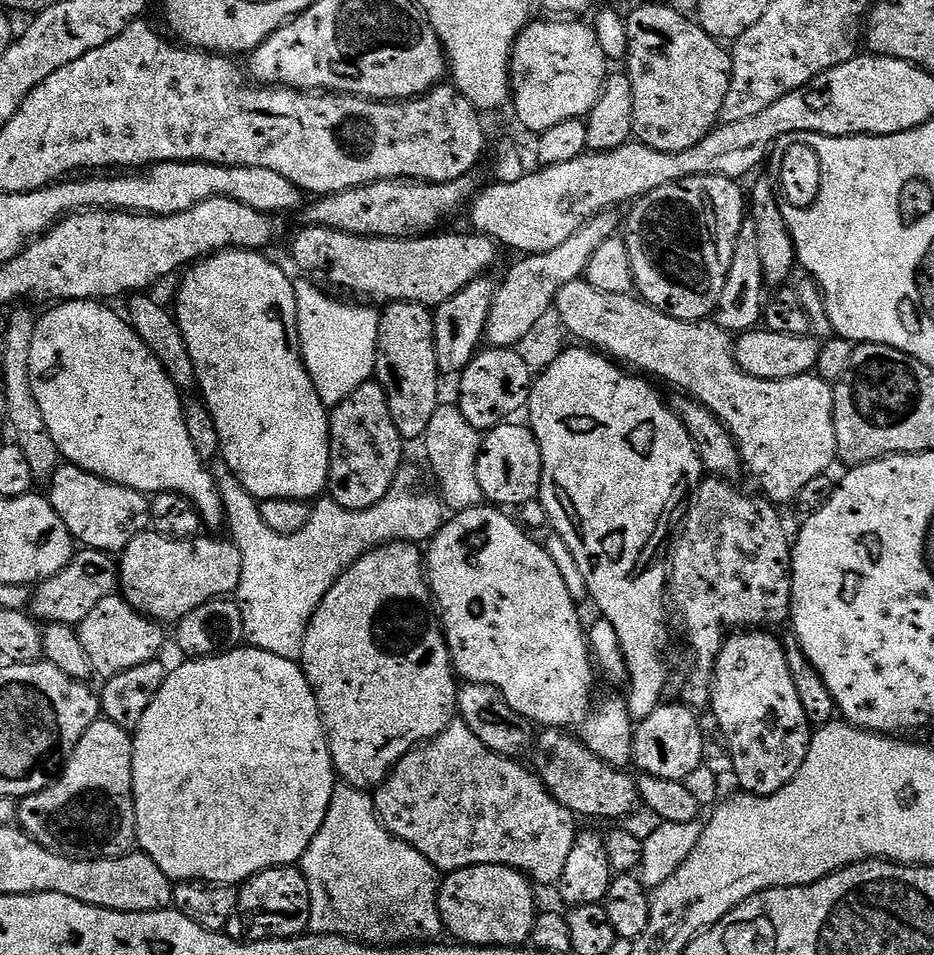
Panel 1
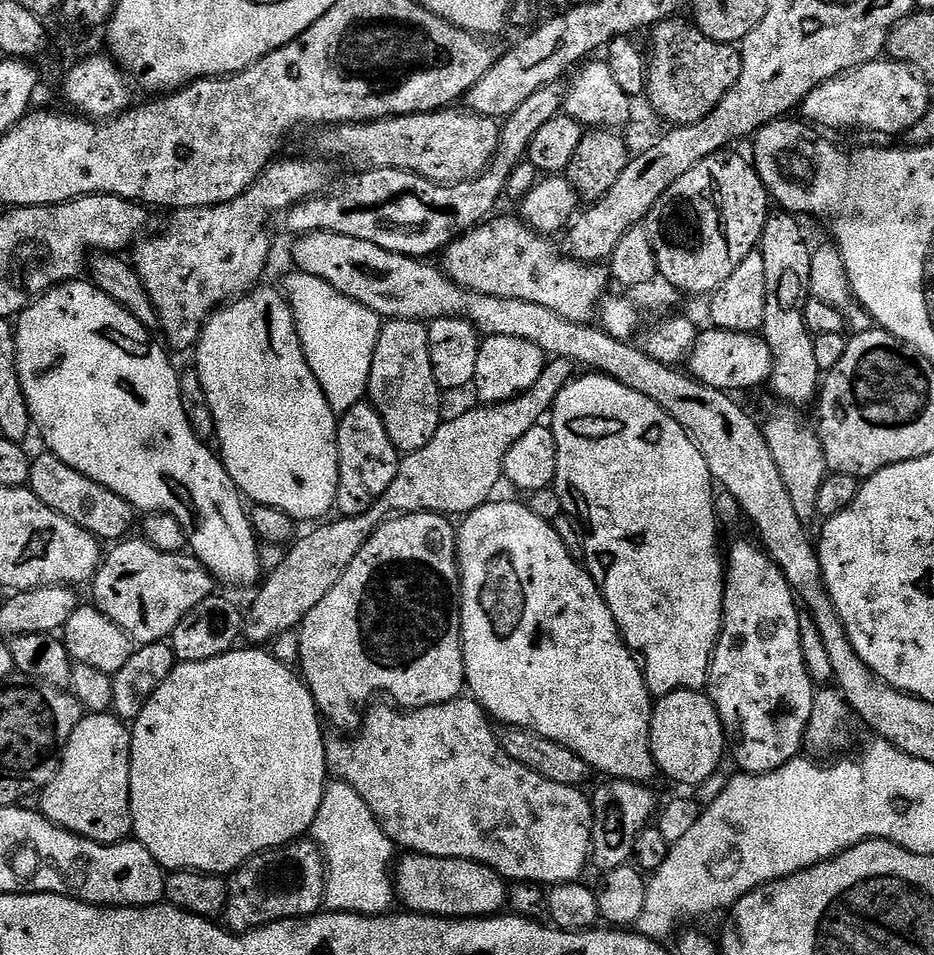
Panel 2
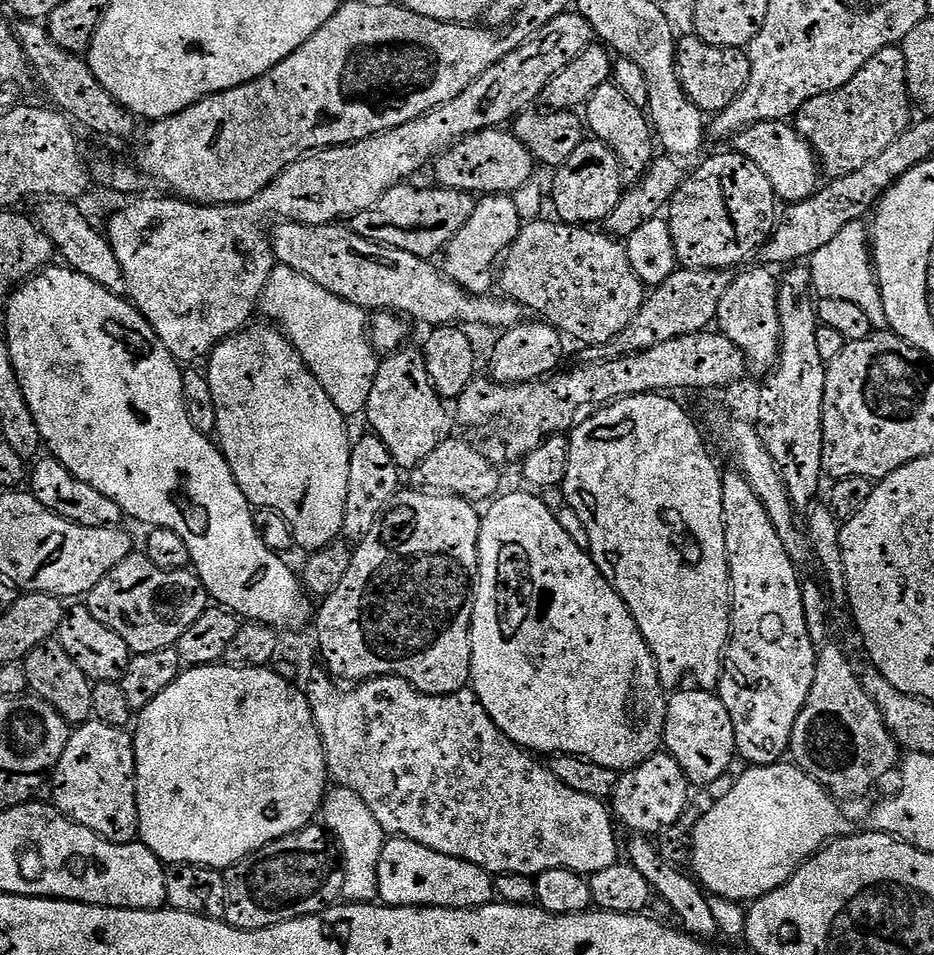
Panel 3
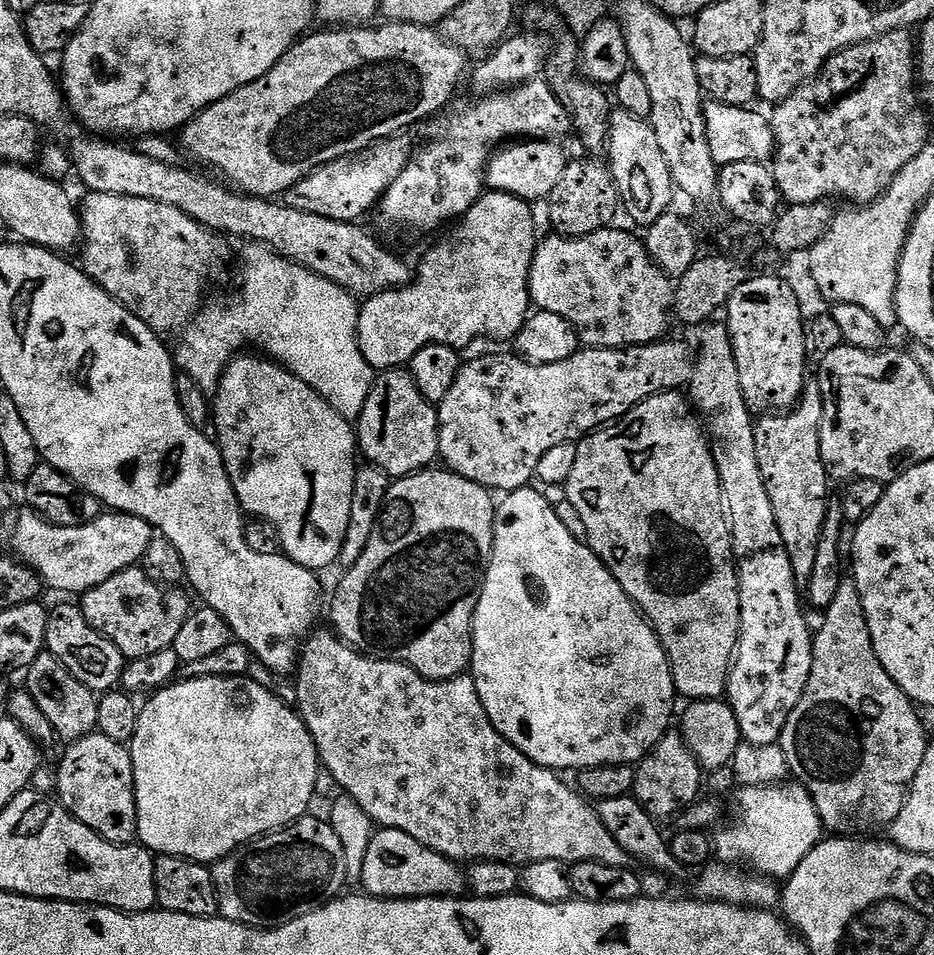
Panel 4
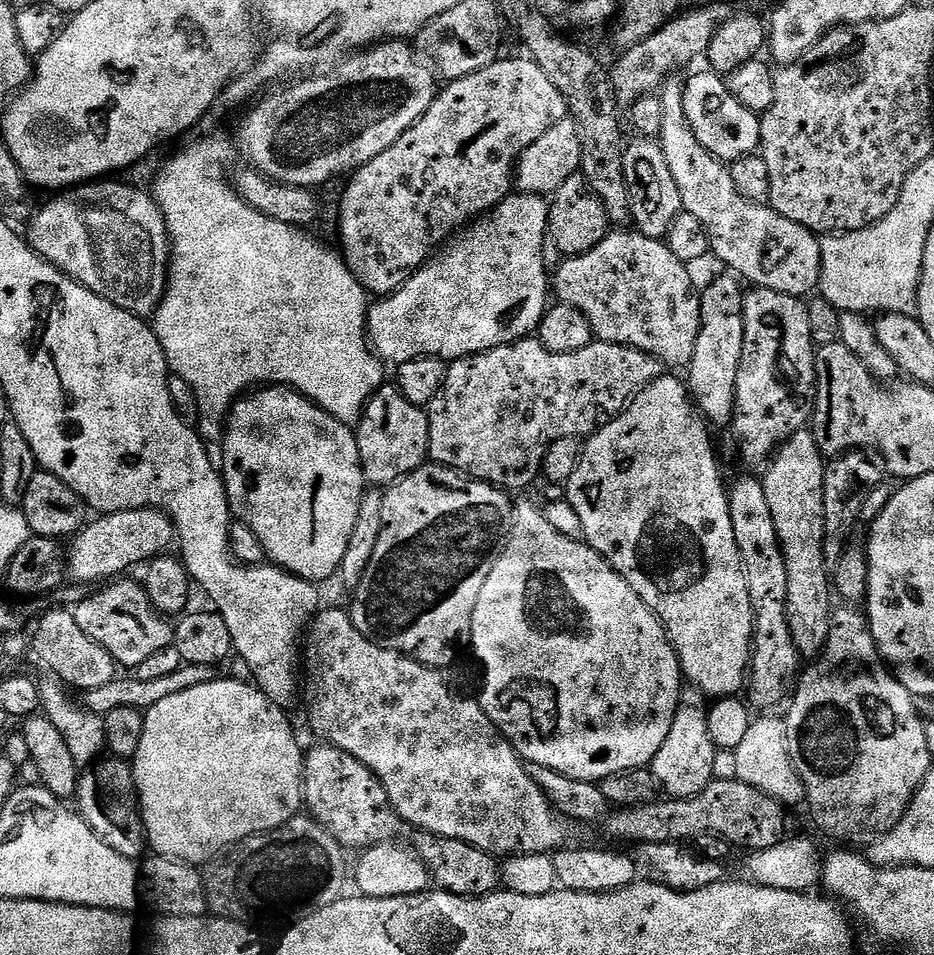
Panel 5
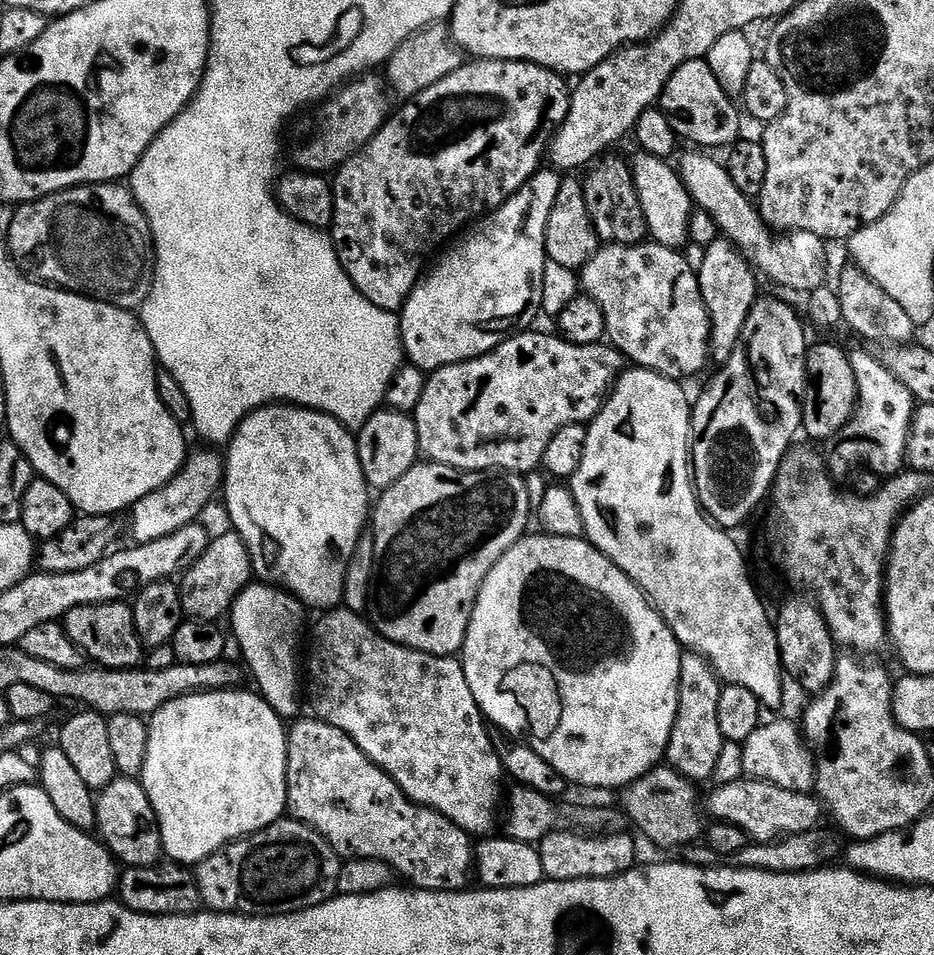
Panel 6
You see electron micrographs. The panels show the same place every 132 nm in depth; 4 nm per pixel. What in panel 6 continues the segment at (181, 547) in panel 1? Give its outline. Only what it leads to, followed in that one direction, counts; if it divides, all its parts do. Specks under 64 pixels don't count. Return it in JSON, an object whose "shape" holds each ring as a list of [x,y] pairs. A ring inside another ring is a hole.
{"shape":[[[127,603],[91,604],[70,610],[63,618],[64,633],[93,665],[101,668],[135,668],[145,659],[146,649],[134,626],[134,614]]]}

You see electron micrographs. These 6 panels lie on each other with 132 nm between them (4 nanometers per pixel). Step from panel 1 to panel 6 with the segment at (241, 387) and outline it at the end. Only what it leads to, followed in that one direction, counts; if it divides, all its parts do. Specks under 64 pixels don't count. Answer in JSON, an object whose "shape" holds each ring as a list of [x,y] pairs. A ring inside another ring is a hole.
{"shape":[[[268,404],[251,412],[226,445],[222,500],[224,496],[231,527],[250,550],[255,579],[289,592],[309,609],[332,610],[343,601],[350,558],[370,520],[370,489],[362,474],[357,437],[348,432],[345,425],[325,412]]]}

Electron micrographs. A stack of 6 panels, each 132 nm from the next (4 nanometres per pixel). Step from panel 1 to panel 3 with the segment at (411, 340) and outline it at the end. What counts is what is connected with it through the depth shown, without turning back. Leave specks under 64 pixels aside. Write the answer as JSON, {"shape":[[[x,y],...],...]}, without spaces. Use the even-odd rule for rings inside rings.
{"shape":[[[411,346],[385,355],[379,361],[370,390],[366,417],[371,431],[396,459],[397,465],[411,470],[417,467],[442,441],[445,401],[430,382],[426,362]]]}

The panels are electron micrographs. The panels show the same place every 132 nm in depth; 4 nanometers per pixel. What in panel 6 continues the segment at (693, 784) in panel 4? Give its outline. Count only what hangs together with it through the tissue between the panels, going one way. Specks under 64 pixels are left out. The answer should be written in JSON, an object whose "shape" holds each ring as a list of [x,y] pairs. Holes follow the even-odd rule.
{"shape":[[[691,650],[681,655],[678,714],[674,718],[674,730],[670,730],[666,764],[693,782],[711,781],[718,758],[721,757],[725,743],[722,726],[718,726],[718,698],[721,687],[720,677],[705,656]]]}

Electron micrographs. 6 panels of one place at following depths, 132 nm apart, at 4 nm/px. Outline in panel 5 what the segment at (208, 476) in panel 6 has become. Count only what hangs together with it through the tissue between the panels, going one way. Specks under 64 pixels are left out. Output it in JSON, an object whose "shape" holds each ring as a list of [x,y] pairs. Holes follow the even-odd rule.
{"shape":[[[139,508],[125,512],[110,512],[101,515],[100,520],[93,519],[91,523],[80,529],[71,541],[66,552],[66,568],[73,581],[89,586],[95,580],[108,582],[120,578],[131,570],[135,564],[151,560],[169,551],[174,544],[174,529],[172,519],[156,508]]]}

